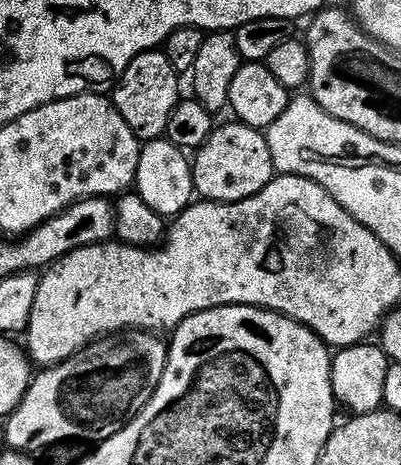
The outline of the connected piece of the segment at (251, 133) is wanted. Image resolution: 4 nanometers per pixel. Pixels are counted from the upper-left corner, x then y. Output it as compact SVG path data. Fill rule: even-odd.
M228 121L222 125L214 126L213 131L203 141L203 145L196 148L192 156L193 189L202 200L215 203L230 203L251 197L263 189L274 177L273 162L271 161L271 149L267 145L264 134L258 128L248 127L246 123Z

